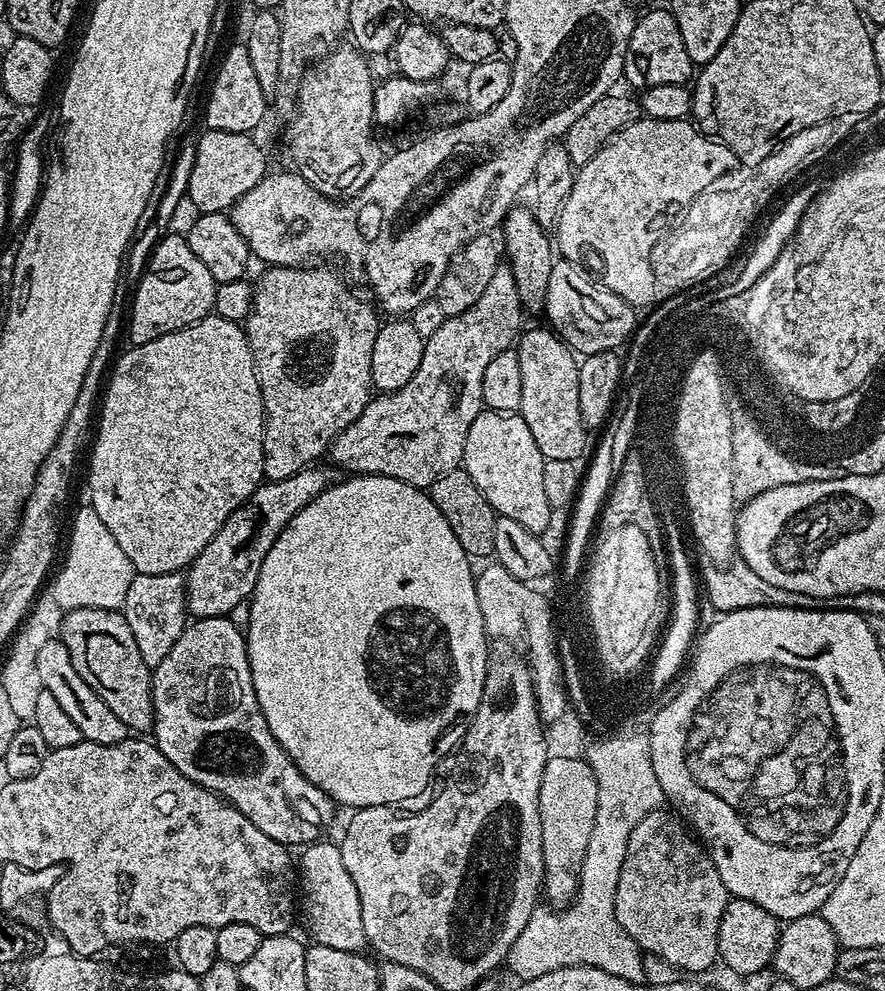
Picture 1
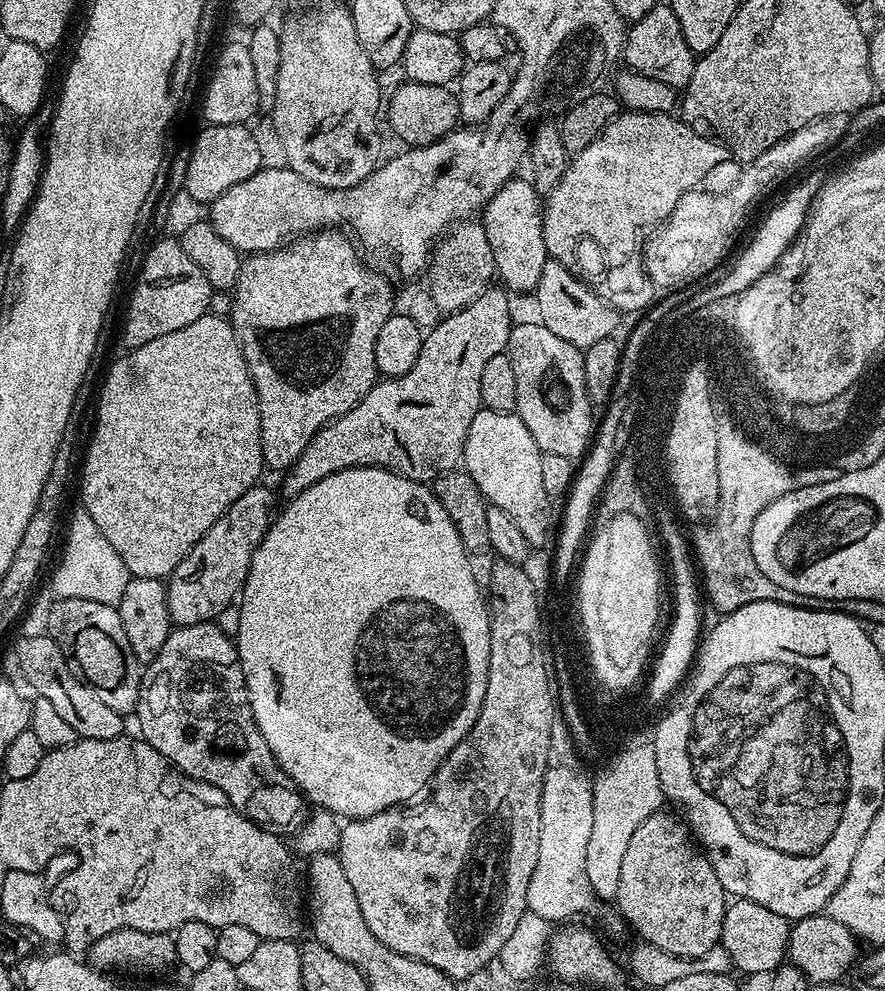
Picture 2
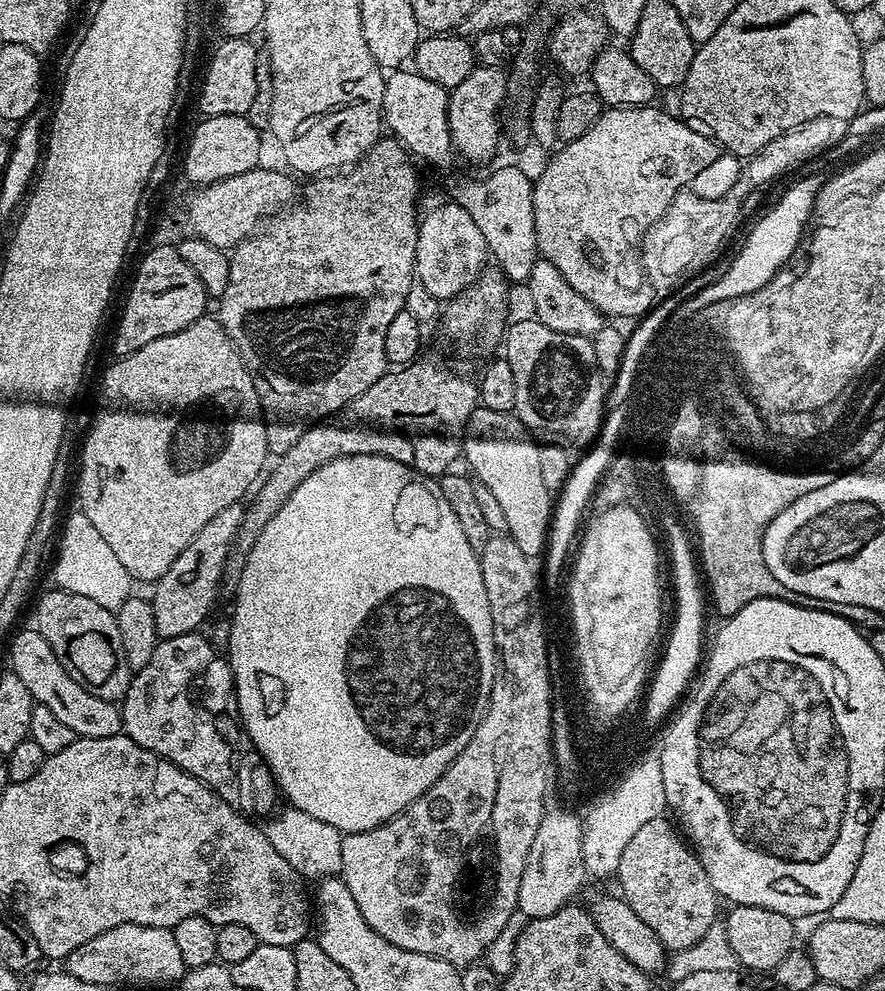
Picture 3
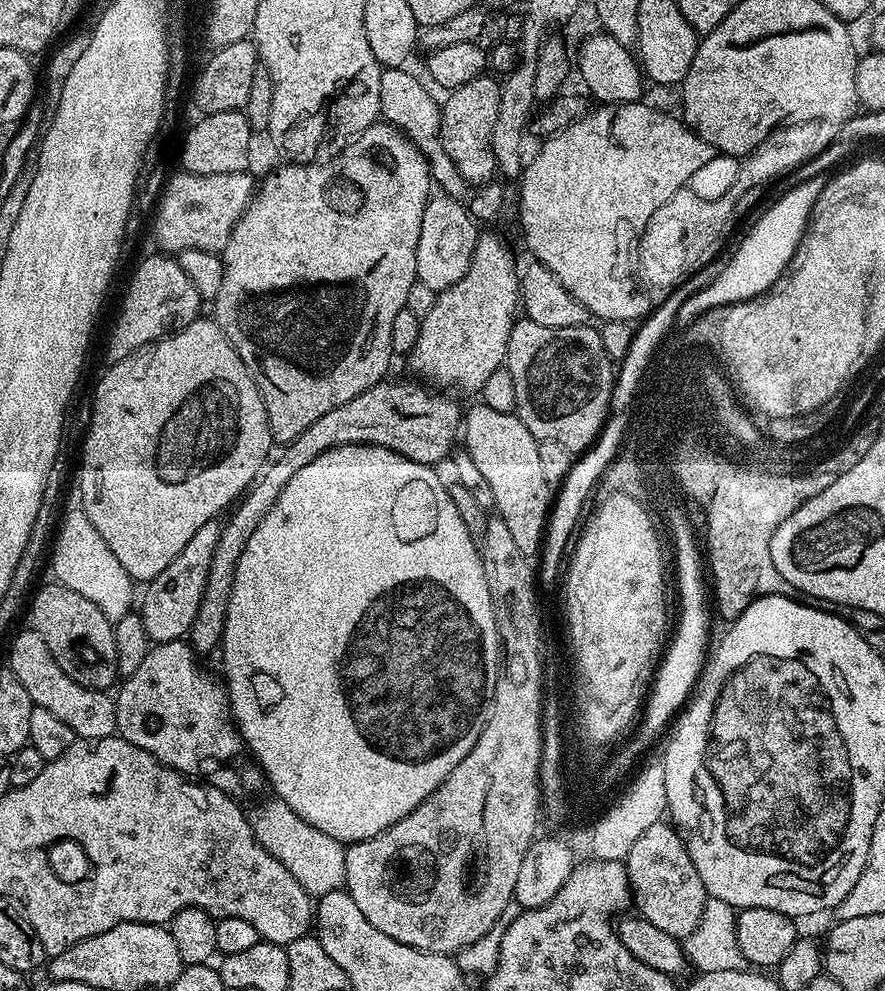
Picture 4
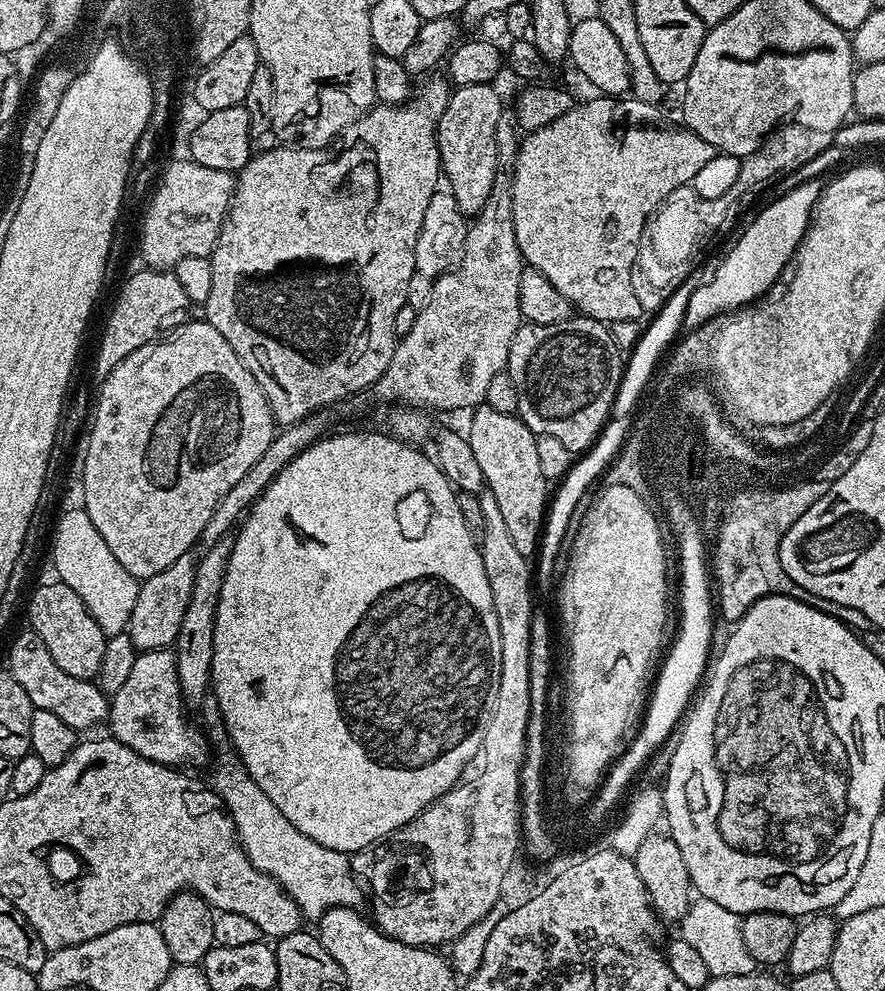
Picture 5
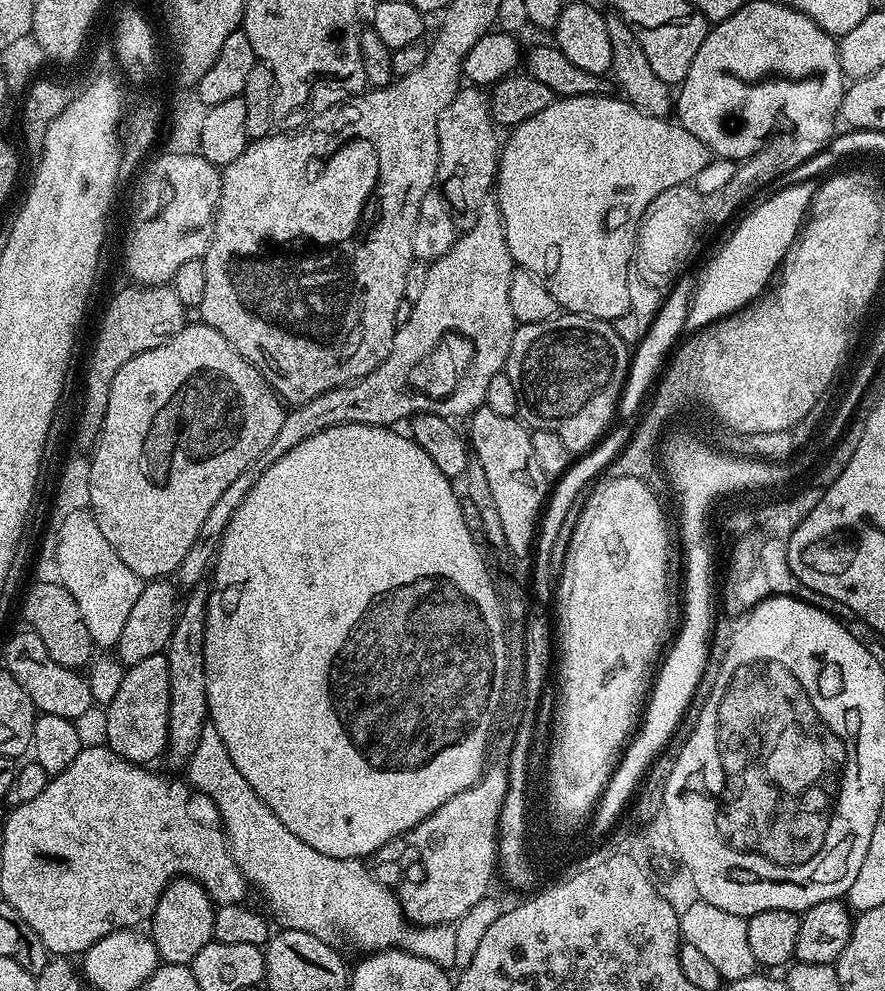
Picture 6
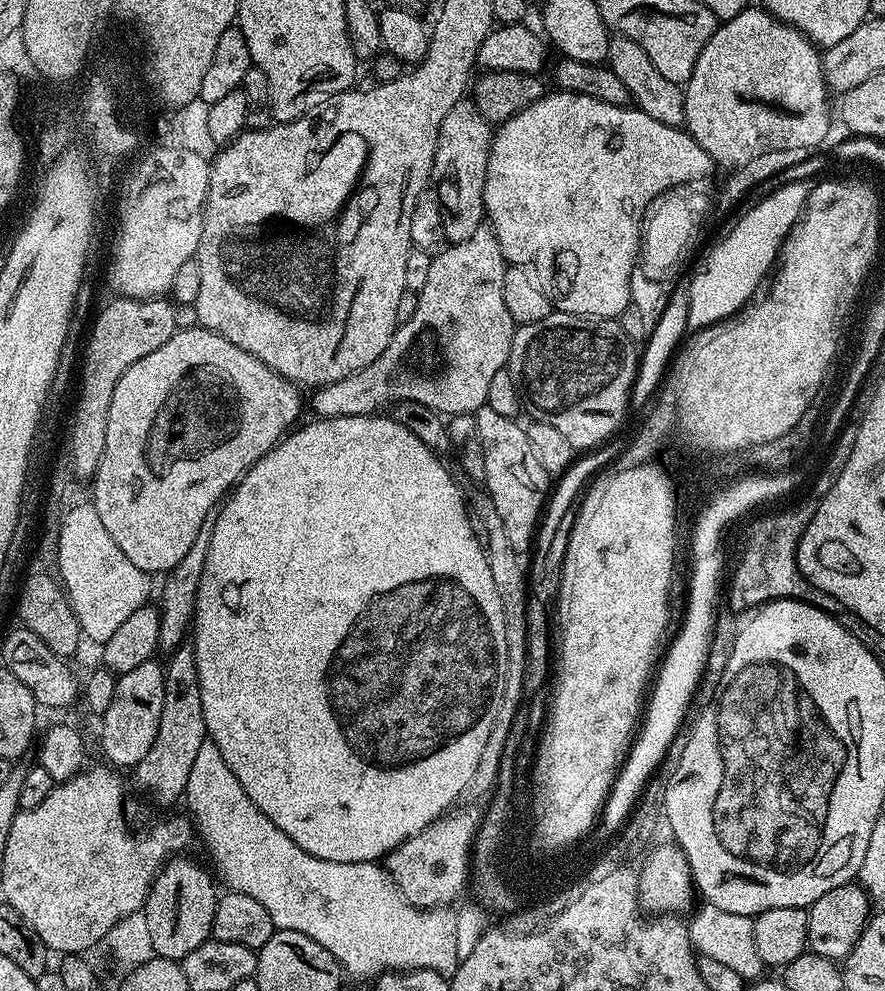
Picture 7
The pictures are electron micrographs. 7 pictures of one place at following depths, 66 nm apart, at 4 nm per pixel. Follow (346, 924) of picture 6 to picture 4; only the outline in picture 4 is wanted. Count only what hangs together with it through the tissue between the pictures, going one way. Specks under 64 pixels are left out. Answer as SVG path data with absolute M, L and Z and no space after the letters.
M275 798L262 801L250 812L248 822L257 842L282 866L286 866L286 870L290 870L294 878L298 878L298 882L308 891L309 896L319 898L327 892L335 892L345 887L345 845L298 818L298 814L294 814L294 810L286 806L286 802Z

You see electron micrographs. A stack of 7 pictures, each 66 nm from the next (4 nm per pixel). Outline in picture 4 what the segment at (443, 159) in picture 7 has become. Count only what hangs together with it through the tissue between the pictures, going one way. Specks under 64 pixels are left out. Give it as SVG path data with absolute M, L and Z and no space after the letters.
M482 74L466 86L458 86L447 93L448 101L443 101L441 111L440 138L450 154L452 162L457 164L462 178L470 186L483 186L497 175L492 135L494 122L498 116L501 81L495 75Z

